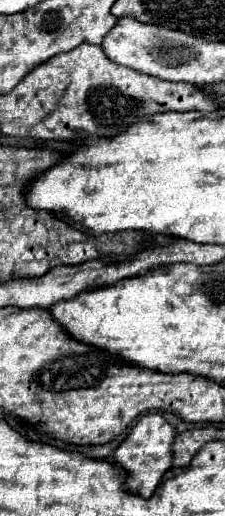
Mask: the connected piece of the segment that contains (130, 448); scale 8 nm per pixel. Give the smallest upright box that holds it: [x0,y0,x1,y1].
[113,412,177,498]

